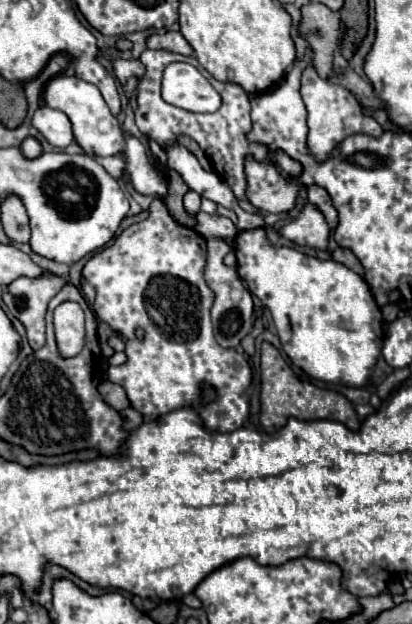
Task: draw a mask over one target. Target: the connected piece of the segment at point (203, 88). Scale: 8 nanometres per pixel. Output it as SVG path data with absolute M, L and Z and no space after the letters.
M170 63L164 69L162 99L194 113L214 113L220 107L216 89L190 63Z

